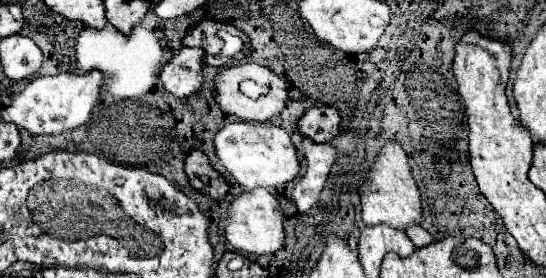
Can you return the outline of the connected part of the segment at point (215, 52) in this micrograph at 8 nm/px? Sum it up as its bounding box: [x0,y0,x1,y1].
[183,20,229,66]

